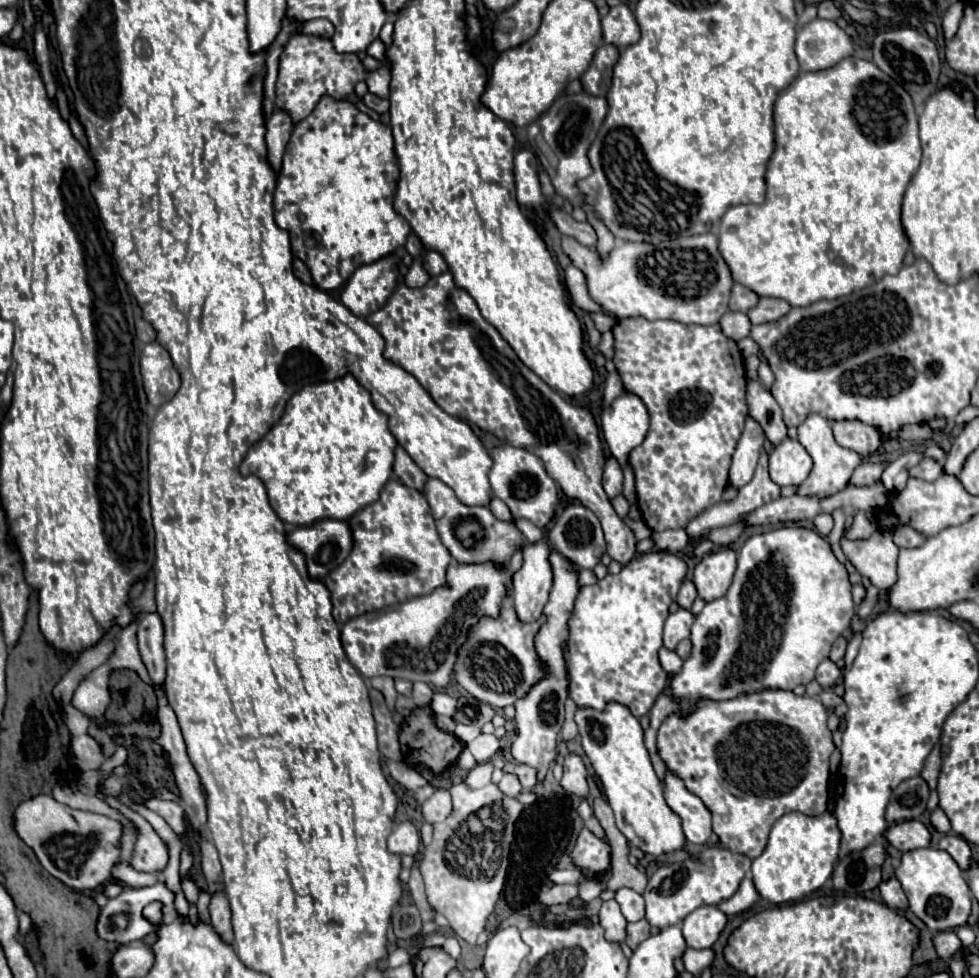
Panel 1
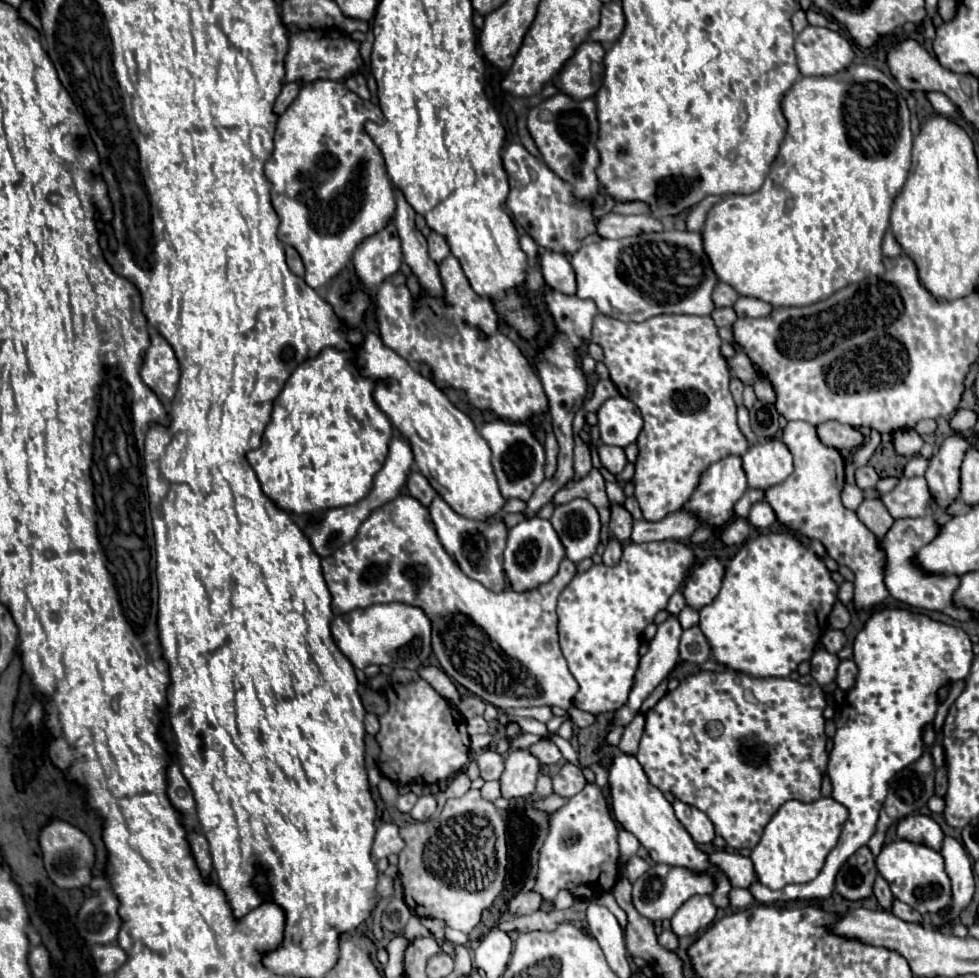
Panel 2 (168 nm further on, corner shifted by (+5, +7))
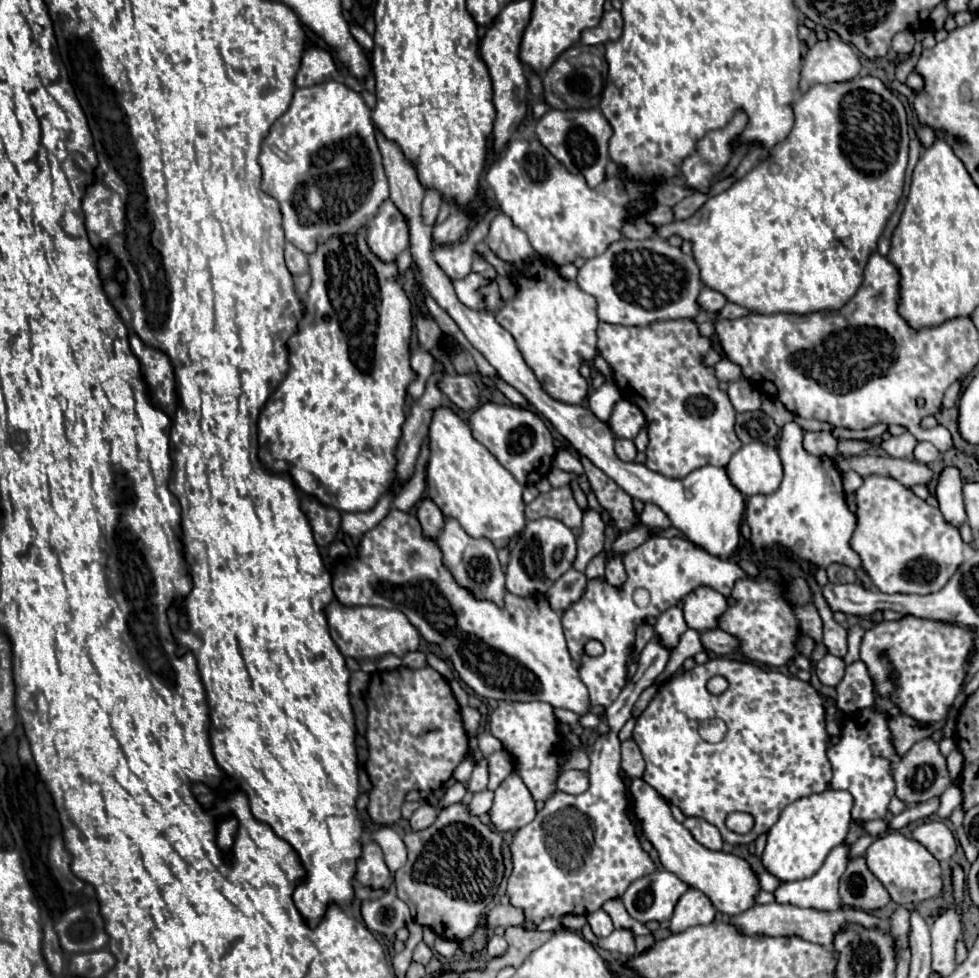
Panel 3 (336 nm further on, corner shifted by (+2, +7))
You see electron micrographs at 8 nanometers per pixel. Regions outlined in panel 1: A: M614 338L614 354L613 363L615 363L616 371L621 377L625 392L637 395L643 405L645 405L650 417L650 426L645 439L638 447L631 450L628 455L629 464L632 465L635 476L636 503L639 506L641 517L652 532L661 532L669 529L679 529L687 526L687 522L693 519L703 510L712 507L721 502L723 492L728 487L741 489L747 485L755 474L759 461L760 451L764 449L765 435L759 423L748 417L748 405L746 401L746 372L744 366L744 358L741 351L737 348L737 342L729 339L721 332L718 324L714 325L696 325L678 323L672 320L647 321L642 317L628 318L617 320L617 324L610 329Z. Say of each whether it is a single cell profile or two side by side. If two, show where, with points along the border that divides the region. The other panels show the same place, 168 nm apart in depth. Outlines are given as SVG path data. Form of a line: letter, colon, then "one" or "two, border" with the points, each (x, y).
A: two, border (747, 416), (731, 456), (727, 473), (728, 486)

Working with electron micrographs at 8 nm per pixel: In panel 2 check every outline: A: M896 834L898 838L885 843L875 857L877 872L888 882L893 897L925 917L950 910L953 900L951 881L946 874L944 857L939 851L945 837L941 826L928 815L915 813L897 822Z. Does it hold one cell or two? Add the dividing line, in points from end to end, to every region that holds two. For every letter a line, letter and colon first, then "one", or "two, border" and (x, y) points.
A: two, border (897, 839), (907, 839), (916, 843), (923, 843), (938, 851)

